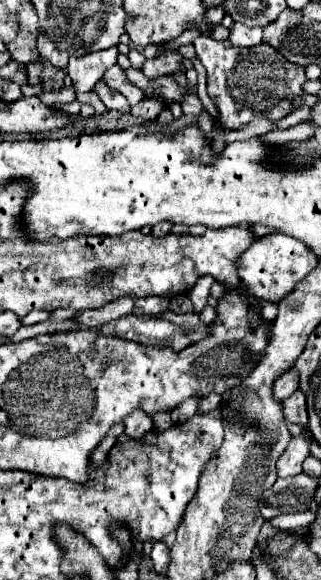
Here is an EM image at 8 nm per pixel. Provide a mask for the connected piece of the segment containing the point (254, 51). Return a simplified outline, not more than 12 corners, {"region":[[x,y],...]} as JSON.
{"region":[[193,41],[221,125],[287,117],[305,69],[261,43]]}

